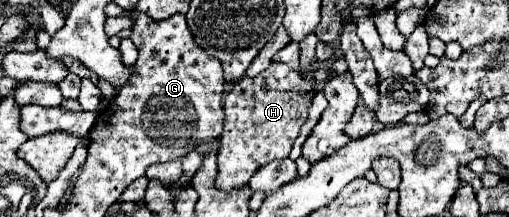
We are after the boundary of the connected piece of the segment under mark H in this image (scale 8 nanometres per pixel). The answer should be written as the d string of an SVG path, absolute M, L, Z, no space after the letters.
M272 63L258 77L242 77L232 85L230 95L224 95L224 131L220 137L218 177L220 191L232 191L246 185L250 177L274 159L288 157L302 123L308 117L308 107L316 95L316 87L300 73L282 63Z

